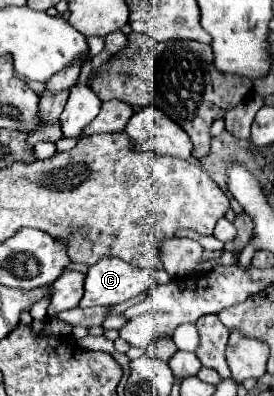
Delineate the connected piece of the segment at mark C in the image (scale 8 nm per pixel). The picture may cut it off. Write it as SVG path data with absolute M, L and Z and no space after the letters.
M107 256L89 266L85 278L85 294L79 306L115 306L151 286L155 286L153 270L135 268L115 256Z

